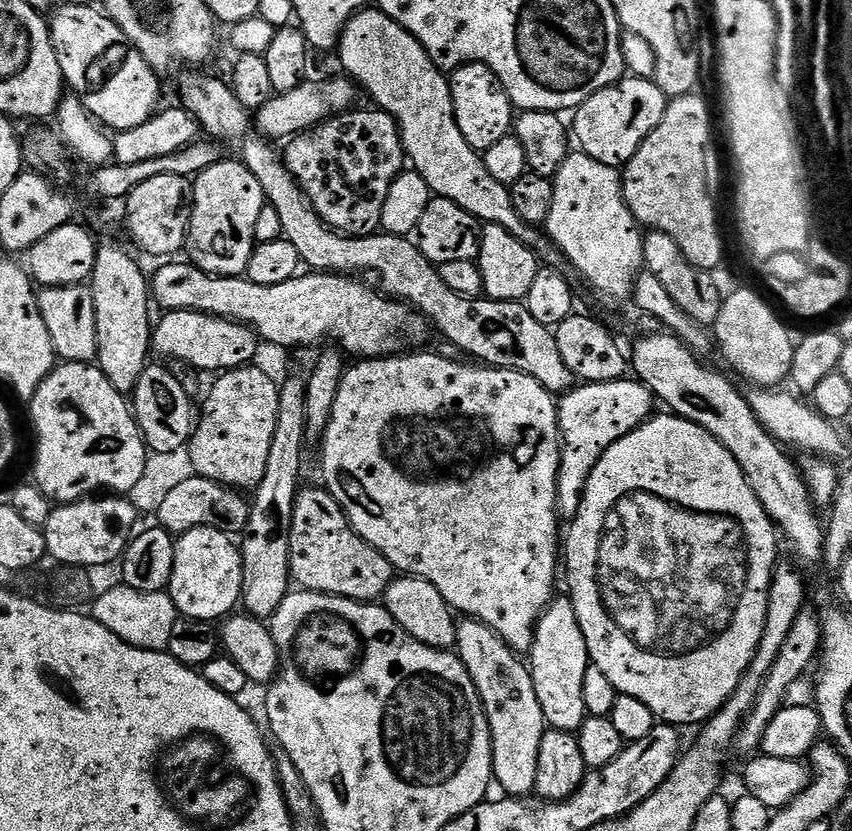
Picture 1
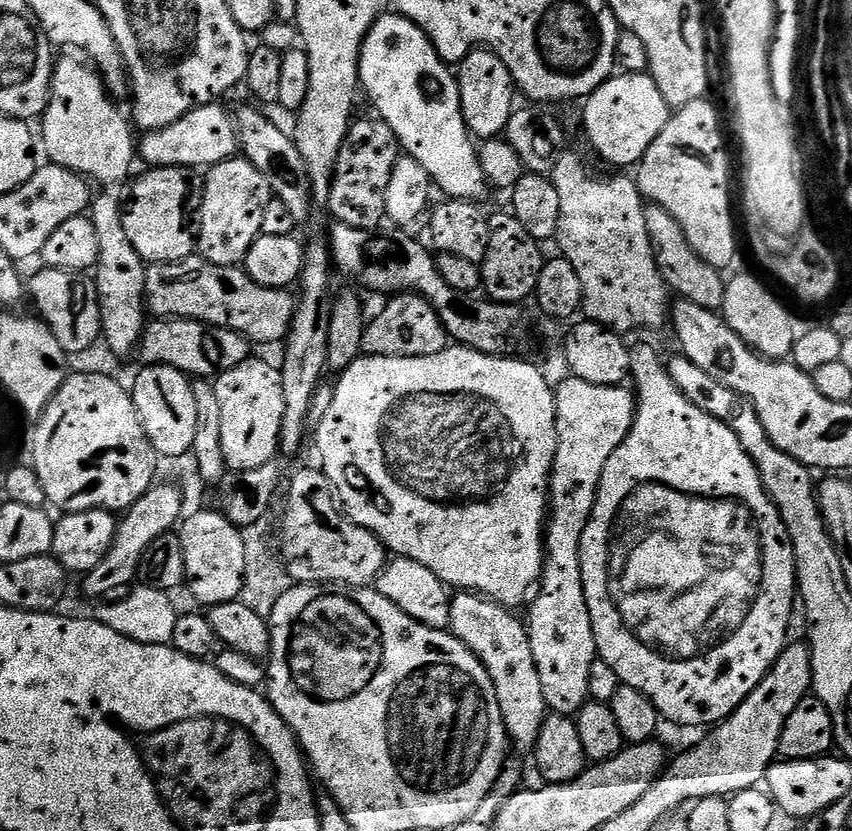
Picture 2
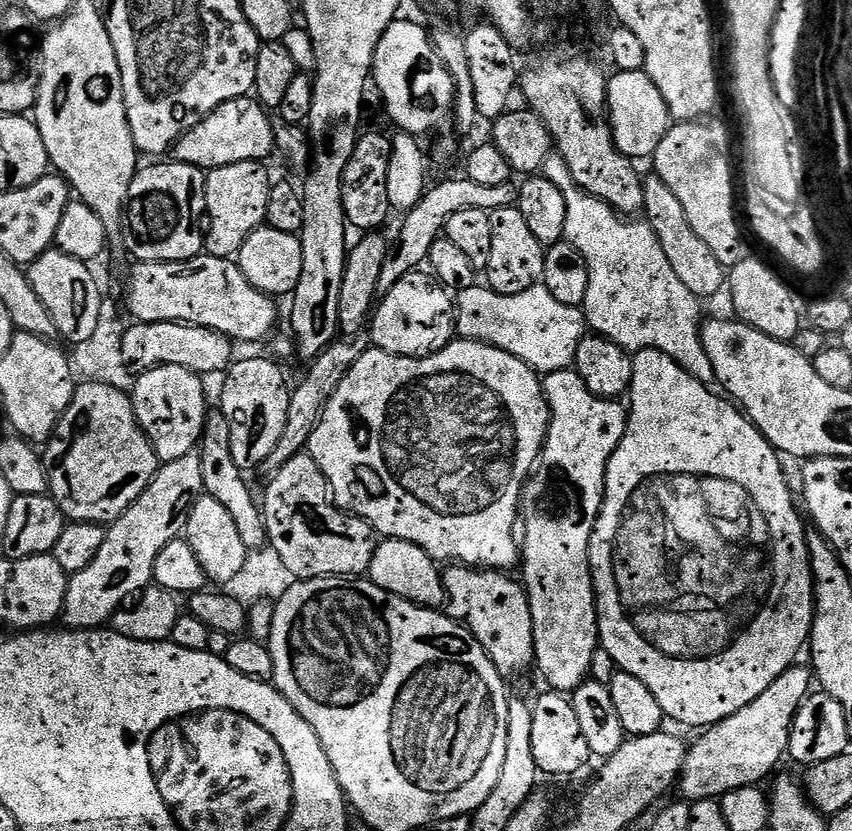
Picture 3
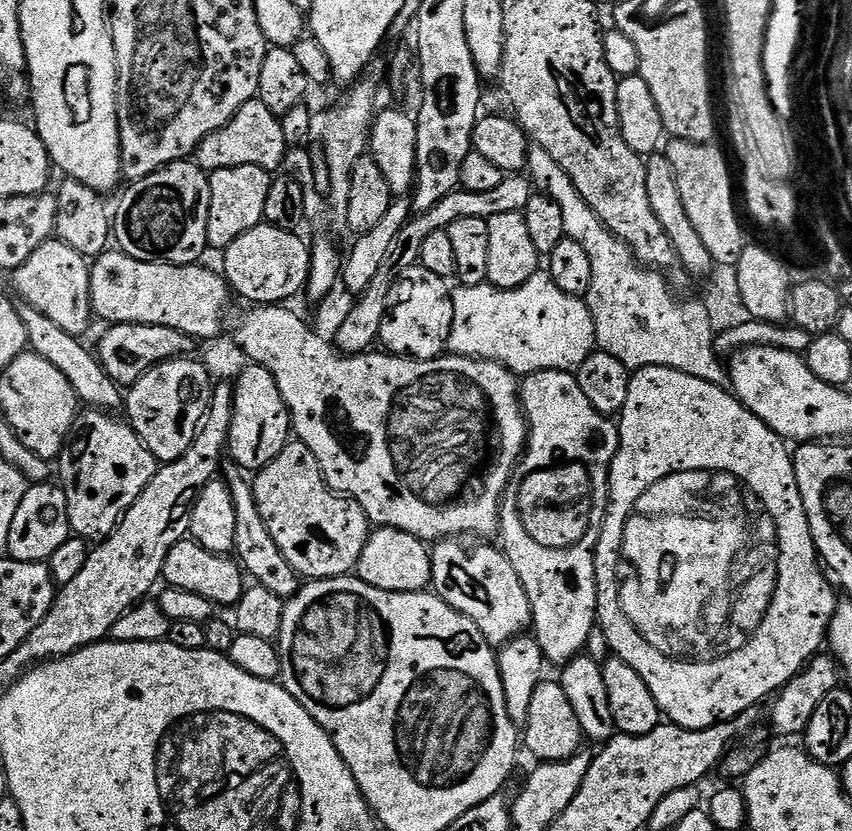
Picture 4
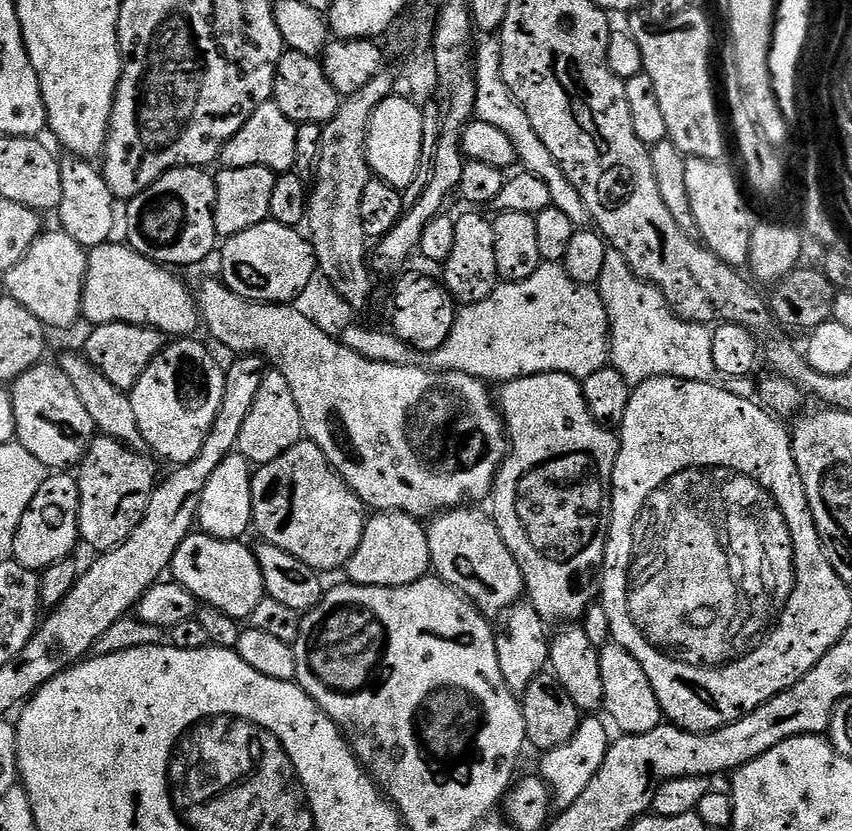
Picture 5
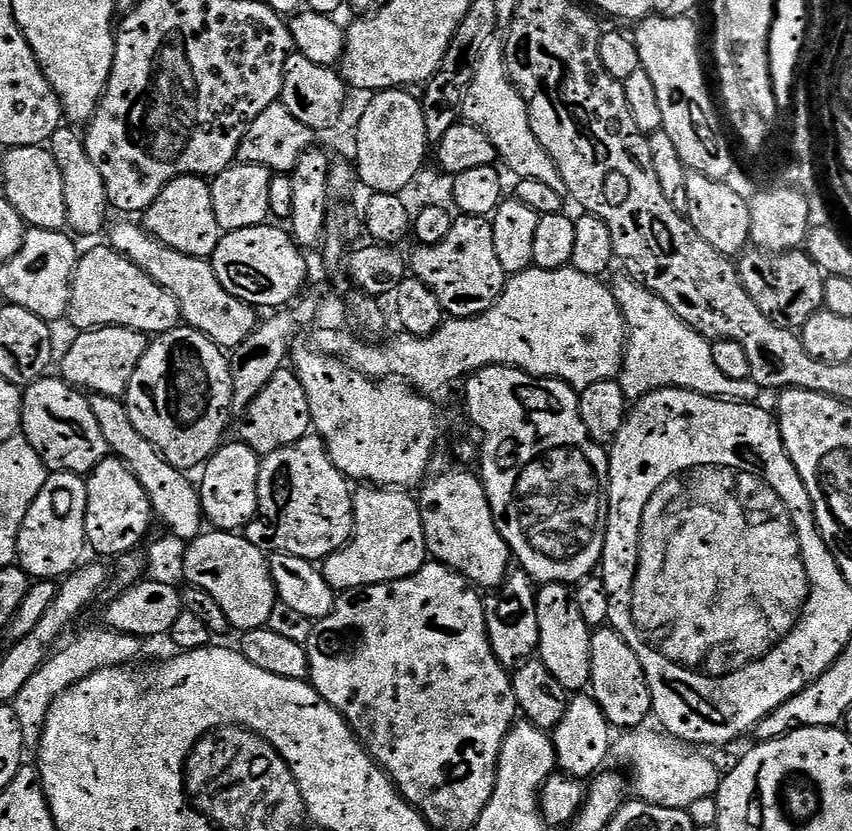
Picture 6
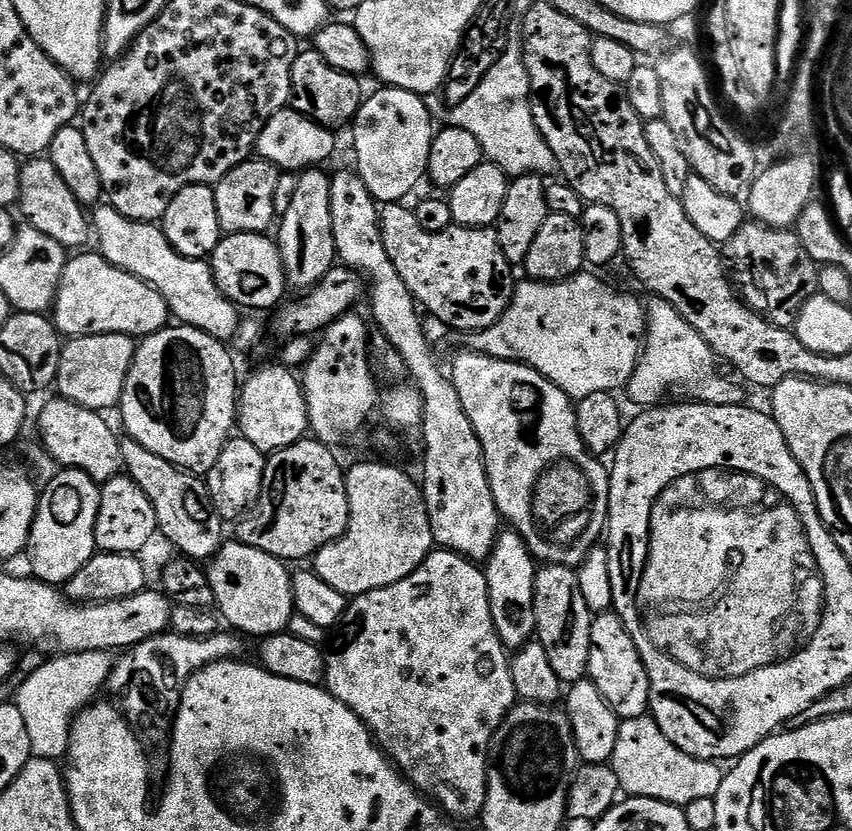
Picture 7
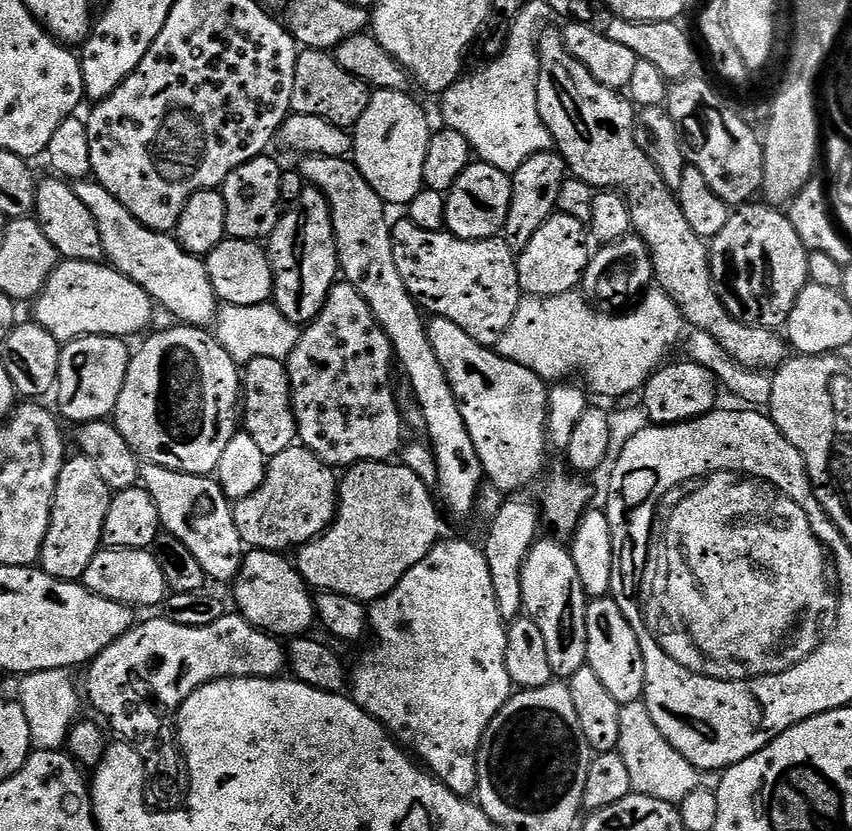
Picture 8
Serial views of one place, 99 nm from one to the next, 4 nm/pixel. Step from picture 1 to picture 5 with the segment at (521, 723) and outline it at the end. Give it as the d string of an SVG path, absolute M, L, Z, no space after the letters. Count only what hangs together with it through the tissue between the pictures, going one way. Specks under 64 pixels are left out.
M476 506L449 508L427 521L428 545L430 546L431 571L444 580L456 592L462 593L478 611L489 618L499 617L508 611L525 595L524 575L506 542L502 542L502 534L496 528L496 521L487 511L479 512Z

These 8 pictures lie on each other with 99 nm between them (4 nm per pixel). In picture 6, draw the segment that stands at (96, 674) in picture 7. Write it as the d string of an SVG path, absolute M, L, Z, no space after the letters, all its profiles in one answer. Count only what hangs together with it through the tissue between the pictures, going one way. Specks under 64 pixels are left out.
M107 626L99 627L93 632L82 633L77 640L70 641L64 649L61 647L53 651L42 667L30 678L30 682L26 682L26 686L18 690L10 706L18 718L25 749L39 749L40 734L48 717L48 711L63 692L70 690L70 686L82 682L84 678L90 678L90 674L98 670L122 668L139 661L136 659L139 658L140 651L143 650L145 644L141 637L134 634L122 634Z

